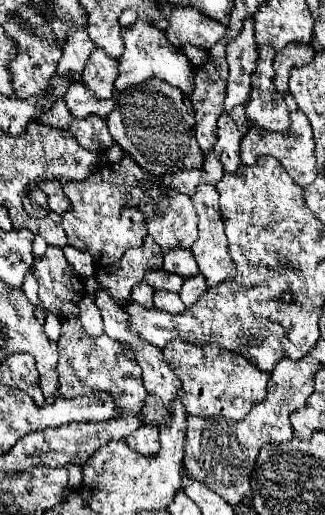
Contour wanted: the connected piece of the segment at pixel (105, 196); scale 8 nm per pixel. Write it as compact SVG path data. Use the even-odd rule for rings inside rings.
M213 153L203 155L201 169L181 169L165 175L151 175L131 157L123 157L119 163L101 165L85 181L67 181L63 185L63 191L71 199L71 209L61 215L61 225L69 245L91 253L95 265L105 267L119 261L127 249L143 245L147 237L147 217L143 217L143 209L139 209L139 201L159 201L159 197L167 197L171 189L173 193L191 197L199 183L217 185L219 177L223 177L223 167ZM131 201L135 201L135 205L131 205Z

